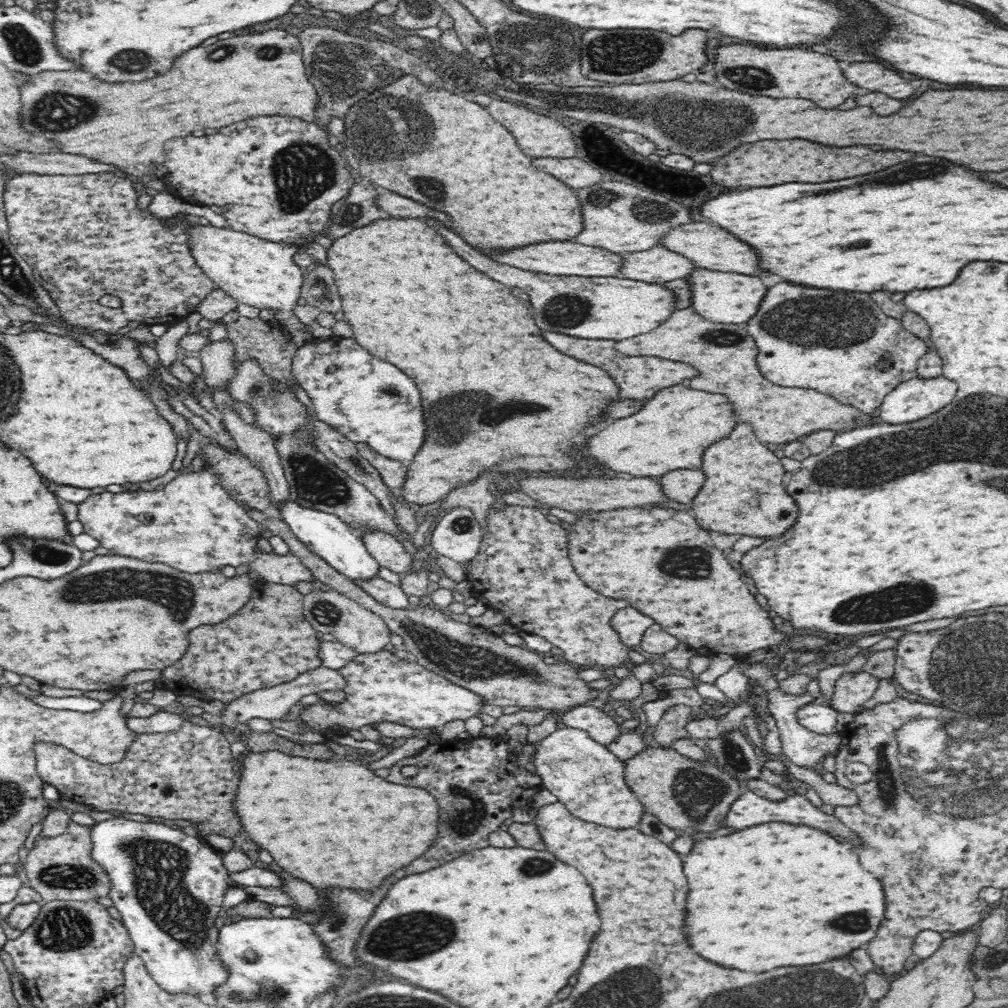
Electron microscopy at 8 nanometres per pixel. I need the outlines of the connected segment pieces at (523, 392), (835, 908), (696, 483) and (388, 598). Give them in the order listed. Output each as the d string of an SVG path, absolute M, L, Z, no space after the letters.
M385 218L373 221L367 226L356 228L337 238L328 249L328 267L333 270L335 285L342 296L341 311L346 322L352 327L356 342L364 348L374 350L374 356L384 358L386 362L392 362L398 366L402 372L406 372L420 388L422 392L422 404L424 404L424 418L428 422L427 437L423 449L407 464L406 478L399 487L399 500L405 505L416 510L418 506L428 506L437 500L444 498L450 490L454 490L456 485L464 484L474 480L478 474L488 468L496 468L496 472L514 472L518 468L530 468L539 472L550 470L566 470L570 468L570 460L556 450L556 442L562 438L568 438L576 434L586 420L594 420L596 414L610 402L616 400L616 384L610 380L608 373L596 366L588 366L584 362L578 362L570 356L560 354L554 350L542 334L538 334L538 328L530 316L530 310L514 296L510 294L510 288L502 286L496 288L496 282L470 266L466 260L462 260L448 244L446 240L438 234L436 228L422 220L406 220Z
M772 822L730 836L706 838L696 842L682 860L688 878L682 934L698 956L730 970L770 972L784 966L836 960L870 942L884 918L880 882L860 868L848 844L840 844L826 832L808 826Z
M676 470L660 478L660 491L664 498L688 504L698 494L700 484L704 482L704 474L698 470Z
M378 574L370 578L350 578L350 581L382 606L391 609L409 608L407 594L399 586L387 582Z

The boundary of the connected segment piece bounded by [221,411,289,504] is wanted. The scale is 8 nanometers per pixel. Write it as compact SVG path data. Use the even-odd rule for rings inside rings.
M224 411L221 414L243 455L266 477L271 502L275 504L282 498L289 498L289 486L284 476L280 457L278 457L278 451L274 448L274 436L246 425L232 411Z

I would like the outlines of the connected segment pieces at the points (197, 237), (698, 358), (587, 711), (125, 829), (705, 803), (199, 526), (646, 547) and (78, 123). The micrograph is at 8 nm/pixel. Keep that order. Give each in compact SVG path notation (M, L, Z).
M191 218L185 227L191 257L216 287L235 301L254 308L277 310L276 320L284 326L294 342L311 341L309 328L293 313L302 286L302 272L293 262L297 245L270 242L231 228L202 226Z
M692 308L674 310L666 318L666 322L662 322L652 332L616 342L612 347L628 356L638 356L638 354L660 356L660 358L684 362L696 368L698 376L688 378L688 388L692 390L708 388L706 392L710 394L726 396L732 412L742 422L748 422L754 426L760 442L782 444L819 430L848 431L863 418L860 411L848 405L836 403L832 397L816 390L780 388L770 384L758 372L756 344L744 332L744 324L734 324L734 326L712 324L700 318Z
M574 705L566 709L558 722L561 726L584 730L590 738L603 745L612 742L620 732L615 717L609 717L600 709L587 705Z
M115 817L90 827L90 859L108 877L108 896L120 913L136 953L143 958L155 981L170 992L200 995L224 982L224 967L216 961L215 946L219 930L214 926L224 894L238 886L229 877L223 858L200 837L189 836L180 828L162 823L146 823Z
M648 745L622 761L624 780L644 804L644 810L654 812L662 822L686 832L716 830L716 822L728 812L740 792L738 781L722 772L714 762L696 763L670 748Z
M206 468L196 472L186 472L176 476L159 491L122 491L119 493L97 492L77 505L77 517L82 523L83 533L96 539L98 546L110 552L146 562L160 562L188 573L220 573L226 566L249 566L250 572L266 583L296 586L298 582L311 582L317 585L317 576L303 561L303 558L289 550L286 554L266 552L259 545L263 526L248 510L232 500L226 491L216 483L216 477Z
M648 505L648 508L618 506L606 511L580 510L573 514L574 520L570 522L570 528L568 530L564 529L568 543L568 562L574 567L574 571L576 571L580 580L595 593L612 600L625 600L630 607L652 619L668 634L676 637L679 641L682 640L685 645L692 649L710 655L723 652L735 658L744 658L754 650L769 648L774 644L778 645L783 640L783 634L773 629L772 620L768 617L768 613L765 612L762 606L758 605L756 599L748 590L748 584L742 580L740 572L728 563L725 552L714 545L712 538L706 532L707 530L697 523L694 514L688 514L684 510L674 510L674 508L658 508L656 505Z
M268 30L264 34L240 38L212 38L208 46L190 50L184 58L180 58L180 62L176 62L176 66L172 68L172 74L154 78L152 82L108 86L104 82L88 78L88 74L84 72L64 70L30 74L28 80L19 81L18 88L21 96L18 125L28 135L40 136L41 139L50 138L52 142L56 142L58 152L82 154L94 162L110 164L124 175L132 174L136 177L153 175L156 166L163 164L163 145L167 140L184 138L196 130L222 128L230 122L250 118L254 116L254 106L256 114L284 114L314 120L316 100L314 88L304 76L300 42L282 30Z

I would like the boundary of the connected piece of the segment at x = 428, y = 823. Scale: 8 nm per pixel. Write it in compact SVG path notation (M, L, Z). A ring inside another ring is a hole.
M268 750L244 752L238 767L240 790L234 806L244 832L258 848L272 854L286 874L318 888L348 886L372 890L400 866L418 858L436 834L438 808L428 791L390 784L354 761L308 760Z

